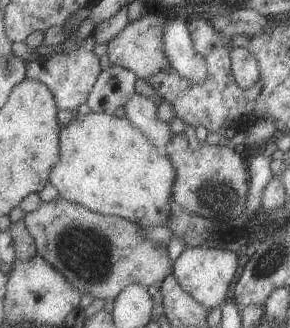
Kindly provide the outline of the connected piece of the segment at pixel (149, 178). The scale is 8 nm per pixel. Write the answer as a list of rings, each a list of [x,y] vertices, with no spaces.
[[[90,111],[84,115],[75,112],[73,118],[60,128],[59,137],[60,162],[50,170],[49,182],[58,190],[60,197],[98,214],[125,218],[143,229],[168,222],[176,170],[169,157],[160,154],[130,120],[102,112]]]

